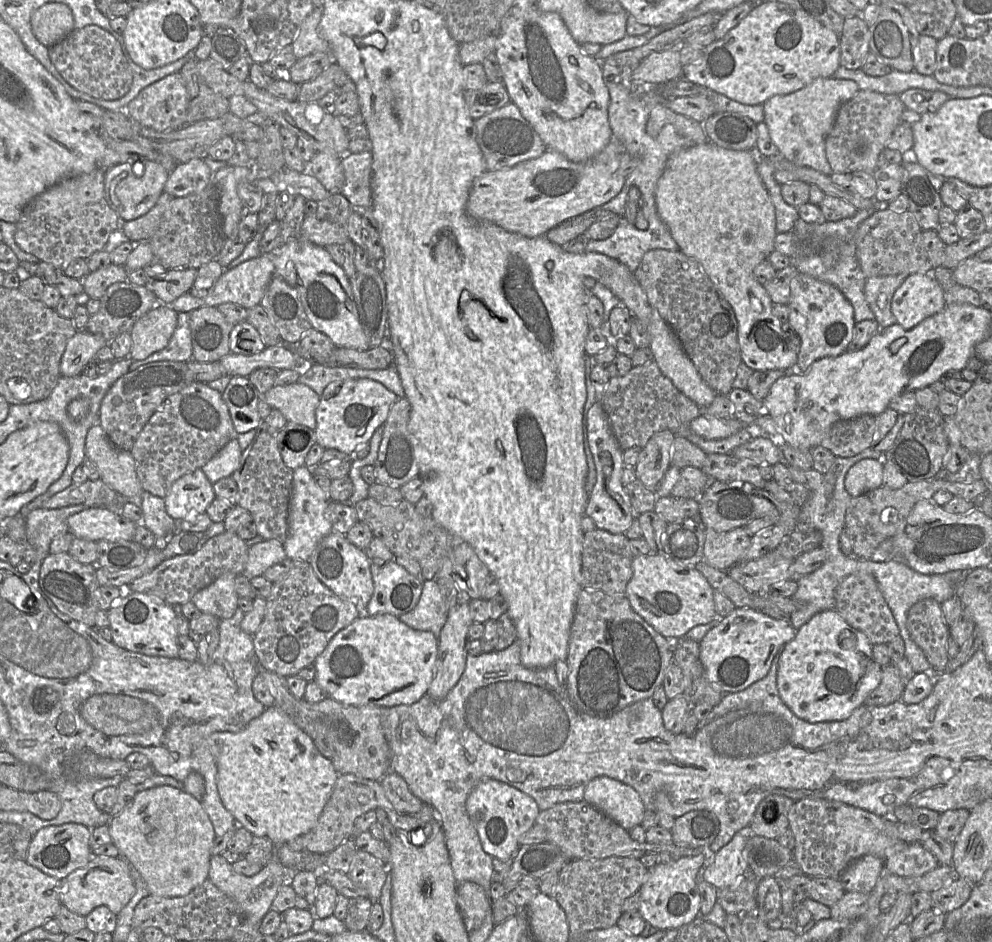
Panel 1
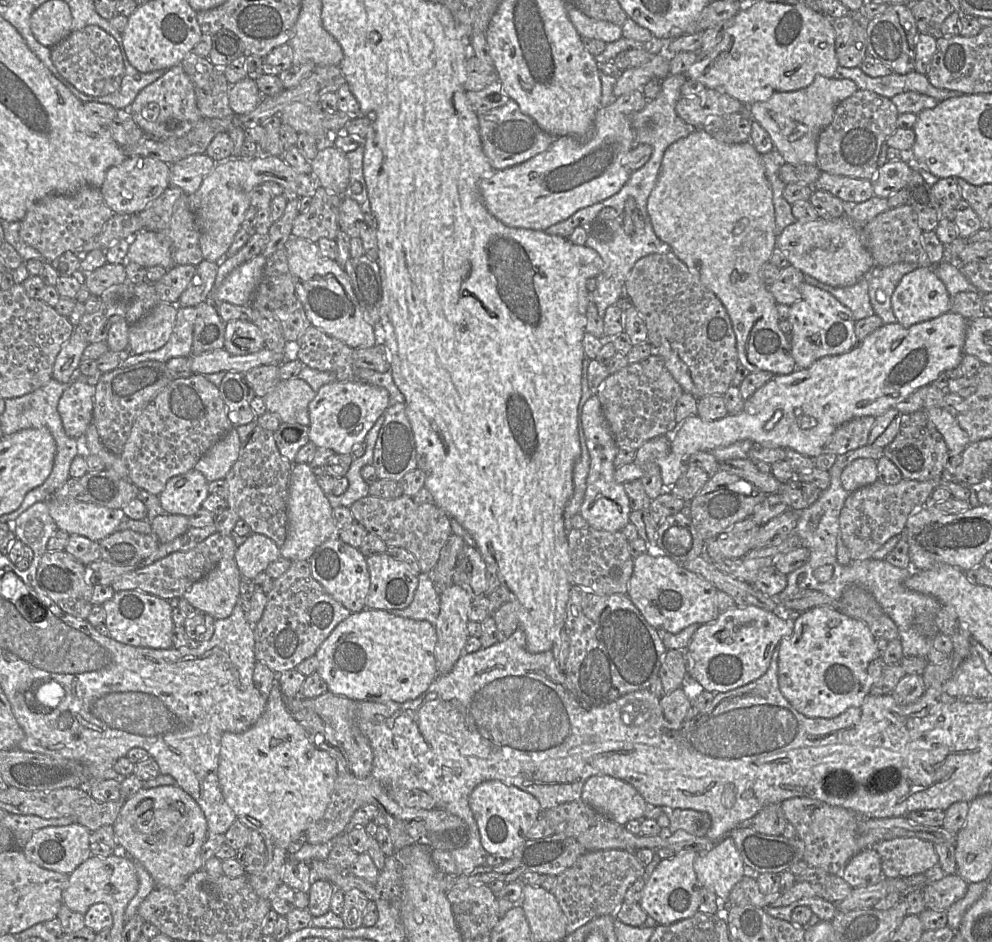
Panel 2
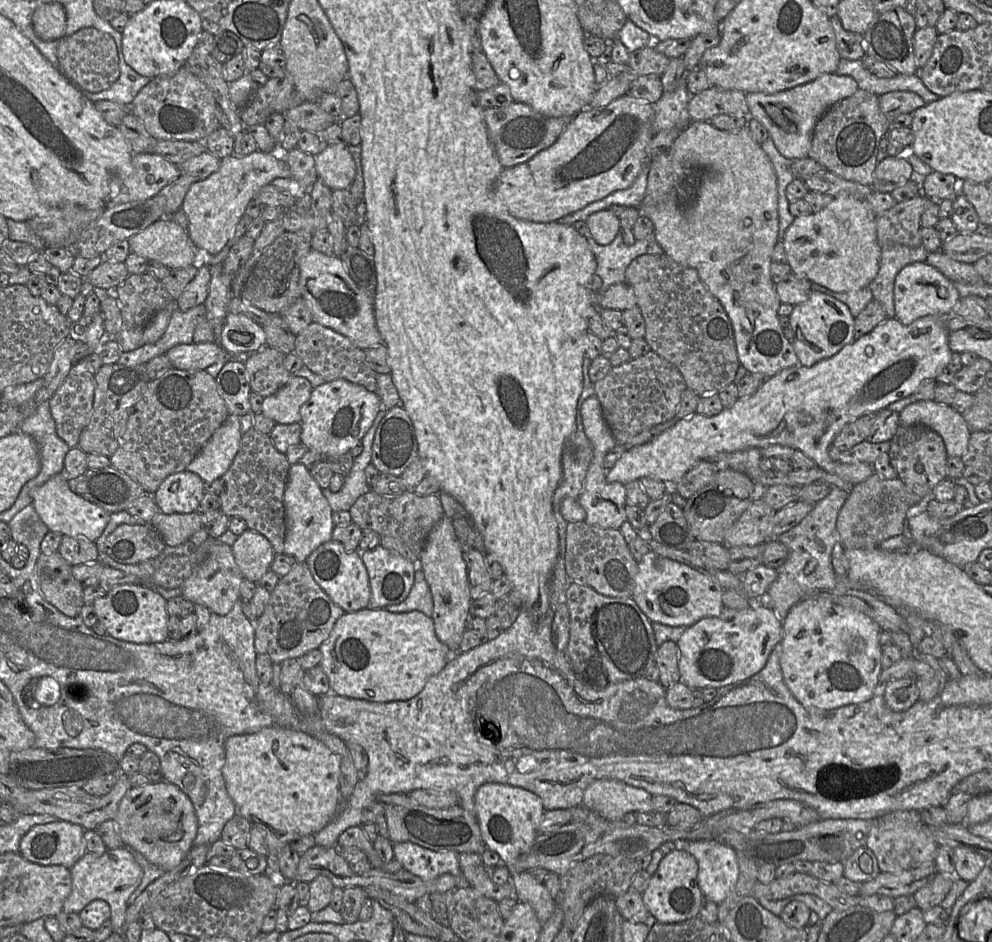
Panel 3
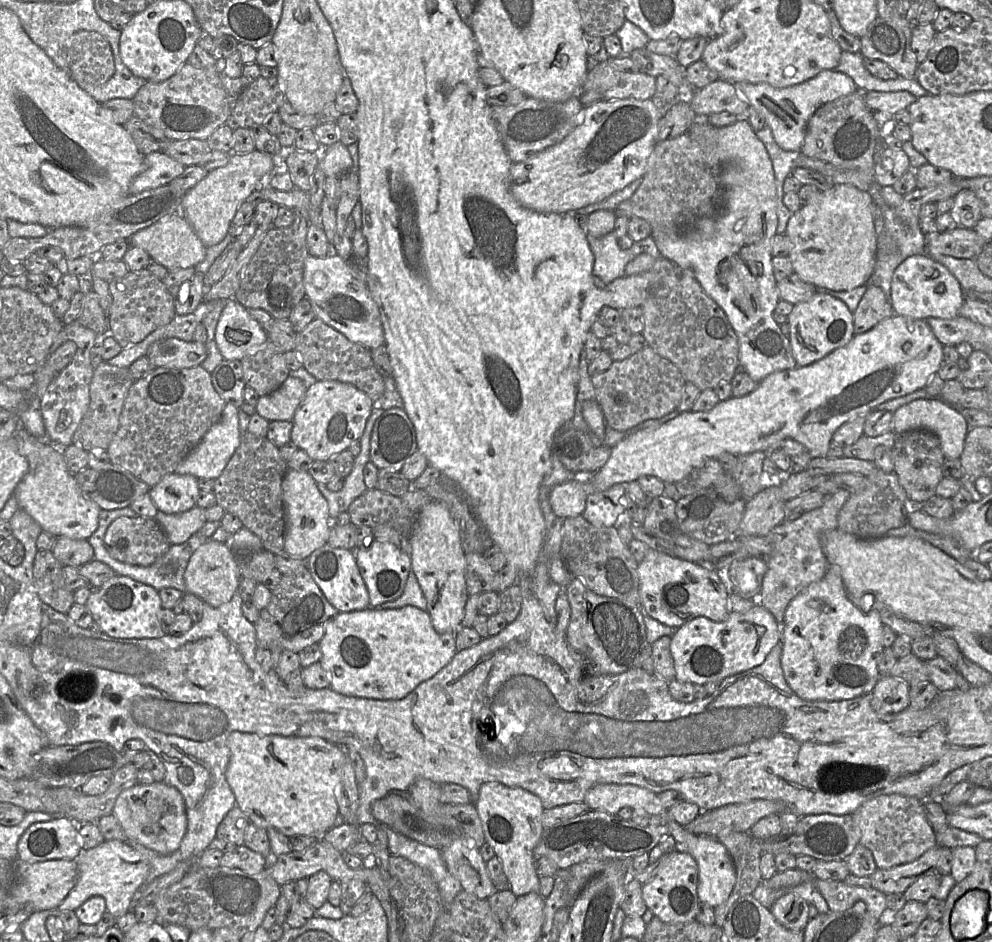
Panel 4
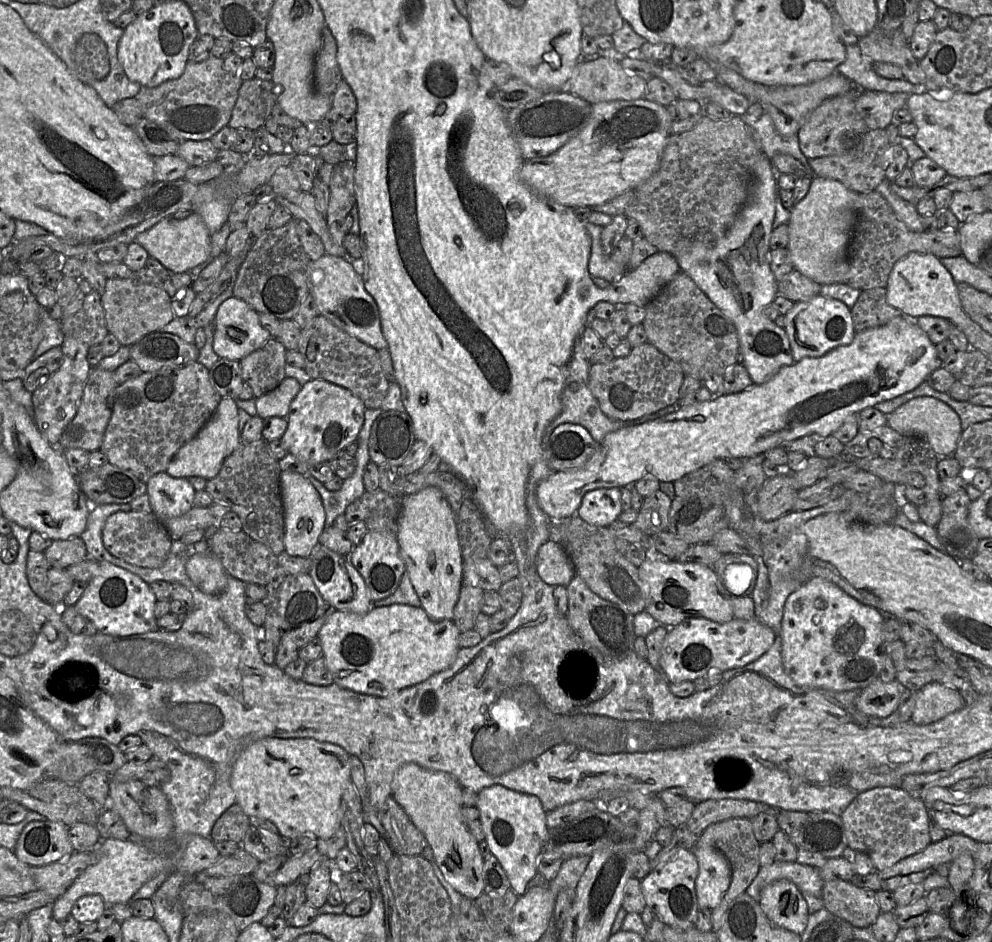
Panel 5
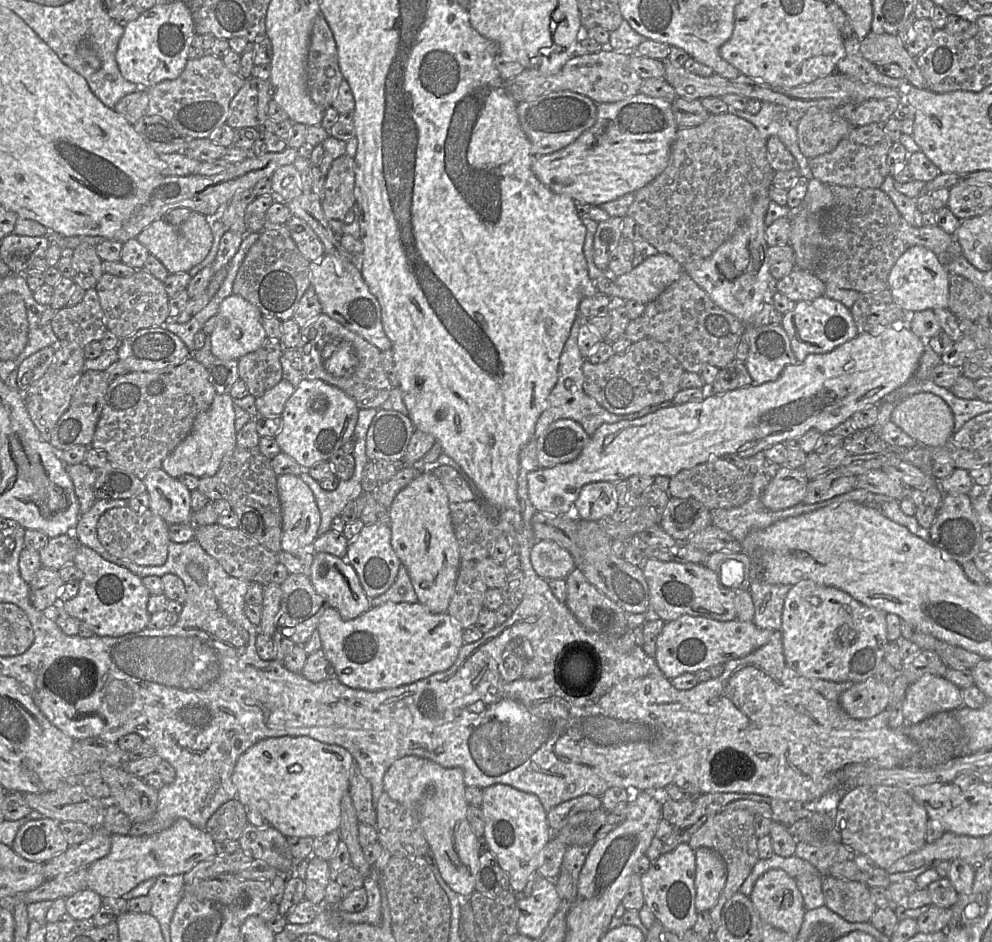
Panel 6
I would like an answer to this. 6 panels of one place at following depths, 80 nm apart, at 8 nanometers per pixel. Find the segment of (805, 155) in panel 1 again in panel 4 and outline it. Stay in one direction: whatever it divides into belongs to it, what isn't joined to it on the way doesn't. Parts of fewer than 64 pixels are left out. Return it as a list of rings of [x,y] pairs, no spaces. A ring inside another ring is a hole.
[[[823,70],[805,82],[786,88],[776,88],[767,83],[737,82],[733,85],[750,106],[764,117],[776,143],[786,151],[801,150],[808,121],[820,106],[854,93],[858,89],[851,77],[836,70]]]

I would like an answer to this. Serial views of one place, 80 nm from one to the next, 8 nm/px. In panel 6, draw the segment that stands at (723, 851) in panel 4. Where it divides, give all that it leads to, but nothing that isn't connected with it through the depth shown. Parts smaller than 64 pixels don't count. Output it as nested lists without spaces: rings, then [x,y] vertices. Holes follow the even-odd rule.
[[[709,848],[695,850],[696,909],[711,911],[718,902],[726,883],[726,866],[718,853]]]

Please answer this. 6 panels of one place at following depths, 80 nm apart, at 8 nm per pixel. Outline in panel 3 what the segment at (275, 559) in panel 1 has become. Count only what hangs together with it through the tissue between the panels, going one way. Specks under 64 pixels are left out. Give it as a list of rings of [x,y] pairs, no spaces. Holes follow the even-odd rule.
[[[247,529],[231,548],[244,579],[257,583],[270,570],[275,552],[262,534]]]

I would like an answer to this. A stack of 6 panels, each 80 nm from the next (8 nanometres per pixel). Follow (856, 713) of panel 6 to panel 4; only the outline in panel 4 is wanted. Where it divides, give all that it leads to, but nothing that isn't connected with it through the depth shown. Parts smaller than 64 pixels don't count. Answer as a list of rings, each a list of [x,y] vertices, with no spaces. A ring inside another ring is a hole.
[[[880,676],[871,694],[871,707],[879,714],[896,714],[908,708],[910,685],[892,676]]]

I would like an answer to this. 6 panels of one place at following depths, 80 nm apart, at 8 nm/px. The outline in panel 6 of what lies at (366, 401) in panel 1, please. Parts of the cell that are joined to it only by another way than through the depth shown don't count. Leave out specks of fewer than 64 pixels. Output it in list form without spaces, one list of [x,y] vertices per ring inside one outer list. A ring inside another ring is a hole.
[[[303,379],[284,406],[281,428],[274,437],[281,452],[292,457],[304,469],[326,462],[352,439],[359,408],[341,389],[320,379]]]

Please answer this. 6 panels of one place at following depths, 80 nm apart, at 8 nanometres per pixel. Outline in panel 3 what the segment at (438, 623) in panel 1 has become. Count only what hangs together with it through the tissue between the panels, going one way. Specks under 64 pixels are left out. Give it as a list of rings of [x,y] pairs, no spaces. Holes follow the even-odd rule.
[[[415,564],[415,579],[408,597],[398,604],[387,605],[383,609],[394,613],[419,611],[426,616],[432,617],[434,601],[431,589],[424,573]]]

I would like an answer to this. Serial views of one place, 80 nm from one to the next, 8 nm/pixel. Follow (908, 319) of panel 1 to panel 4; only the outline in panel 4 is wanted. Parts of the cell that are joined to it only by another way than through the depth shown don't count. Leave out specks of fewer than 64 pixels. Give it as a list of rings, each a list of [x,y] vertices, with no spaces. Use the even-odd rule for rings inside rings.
[[[928,254],[909,256],[893,274],[890,303],[896,315],[918,319],[930,317],[953,319],[959,316],[964,300],[965,291],[958,280],[945,266]]]

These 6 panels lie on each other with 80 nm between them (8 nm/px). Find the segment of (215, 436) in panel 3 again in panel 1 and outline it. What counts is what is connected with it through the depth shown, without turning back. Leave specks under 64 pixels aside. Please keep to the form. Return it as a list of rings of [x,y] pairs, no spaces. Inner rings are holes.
[[[237,438],[230,440],[204,466],[201,467],[209,481],[214,484],[218,480],[231,476],[240,466],[242,450]]]

